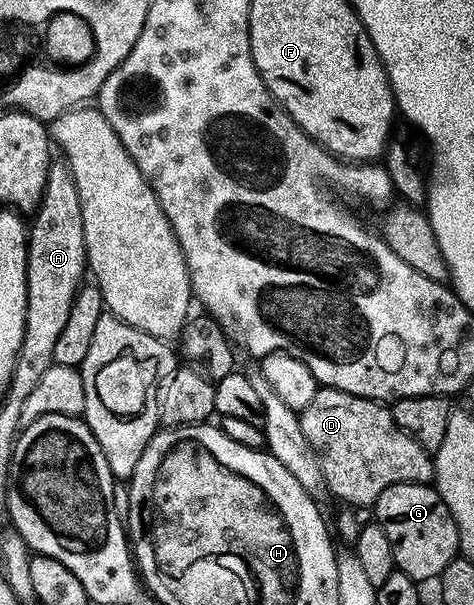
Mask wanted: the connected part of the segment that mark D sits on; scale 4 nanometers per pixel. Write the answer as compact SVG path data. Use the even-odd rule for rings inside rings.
M321 386L299 417L303 436L307 436L307 444L311 444L323 468L328 493L342 498L342 503L354 508L373 506L391 484L434 481L434 455L395 424L388 405L348 394L334 386Z

